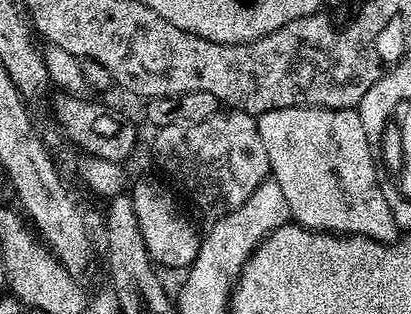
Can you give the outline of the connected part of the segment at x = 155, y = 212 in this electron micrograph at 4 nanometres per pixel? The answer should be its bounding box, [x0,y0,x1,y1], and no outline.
[129,180,201,268]

